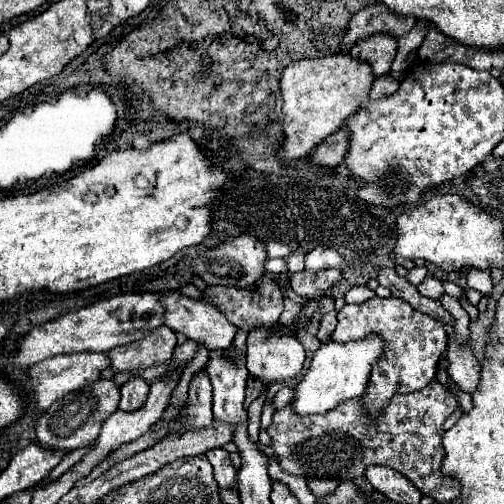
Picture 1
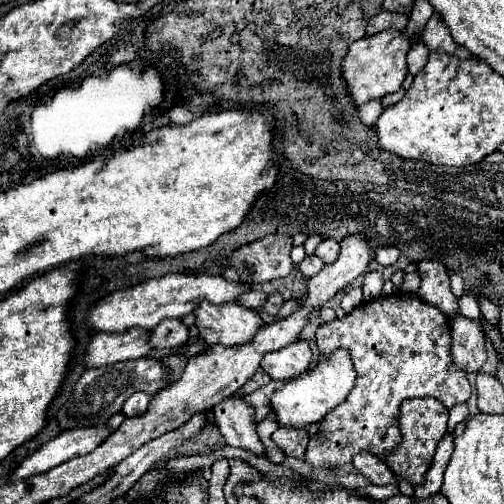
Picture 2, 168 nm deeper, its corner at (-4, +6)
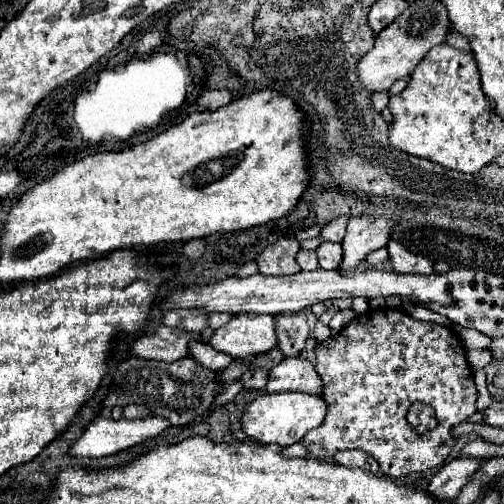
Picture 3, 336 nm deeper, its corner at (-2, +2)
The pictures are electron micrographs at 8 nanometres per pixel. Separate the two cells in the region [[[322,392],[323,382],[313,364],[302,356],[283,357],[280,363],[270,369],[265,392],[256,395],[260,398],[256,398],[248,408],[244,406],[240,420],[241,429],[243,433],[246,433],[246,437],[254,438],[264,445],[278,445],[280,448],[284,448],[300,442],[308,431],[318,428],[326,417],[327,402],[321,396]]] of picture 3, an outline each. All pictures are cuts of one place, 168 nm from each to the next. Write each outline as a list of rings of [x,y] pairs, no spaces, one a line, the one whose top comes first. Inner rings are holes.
[[[302,356],[283,357],[280,363],[272,366],[268,375],[268,383],[265,389],[267,393],[300,392],[307,394],[322,395],[323,382],[320,379],[315,366]]]
[[[262,392],[248,408],[244,406],[241,429],[246,437],[254,438],[264,445],[278,445],[280,448],[302,441],[302,437],[313,428],[318,428],[327,413],[327,402],[323,396],[300,392]]]

